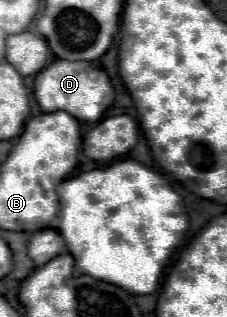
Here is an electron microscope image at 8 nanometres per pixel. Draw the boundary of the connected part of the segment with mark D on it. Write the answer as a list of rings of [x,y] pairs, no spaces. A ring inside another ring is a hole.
[[[58,59],[36,75],[34,95],[44,113],[62,109],[62,111],[68,111],[78,121],[94,123],[102,117],[106,107],[114,101],[114,87],[106,71],[100,67],[100,63],[76,63],[76,61]]]

